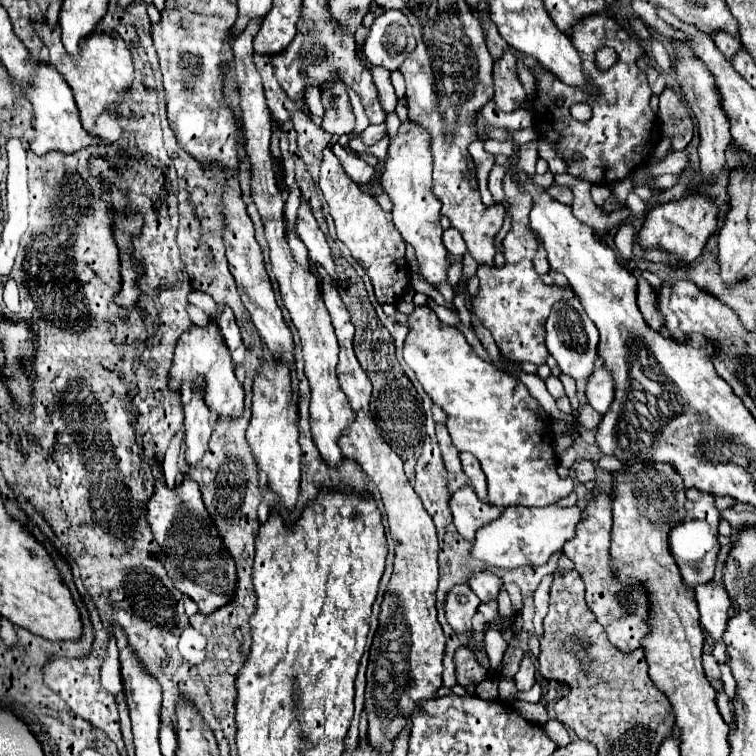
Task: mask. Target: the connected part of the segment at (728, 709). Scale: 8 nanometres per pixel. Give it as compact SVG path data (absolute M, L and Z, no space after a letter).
M718 692L718 710L728 726L734 726L734 708L728 702L728 696L724 692Z

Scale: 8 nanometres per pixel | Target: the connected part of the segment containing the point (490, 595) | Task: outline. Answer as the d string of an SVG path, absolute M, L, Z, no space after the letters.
M484 570L484 572L472 574L468 586L474 590L474 594L480 598L480 602L486 604L490 600L498 600L498 594L504 588L504 582L496 574Z

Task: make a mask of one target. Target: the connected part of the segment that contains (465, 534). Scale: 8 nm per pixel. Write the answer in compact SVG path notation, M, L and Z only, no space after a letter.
M460 488L450 498L454 526L464 540L474 540L474 534L482 524L496 520L502 510L498 506L482 502L472 488Z

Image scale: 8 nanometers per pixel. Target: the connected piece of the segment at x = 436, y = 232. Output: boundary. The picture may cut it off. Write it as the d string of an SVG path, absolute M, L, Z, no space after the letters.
M410 120L400 124L398 136L388 148L386 170L382 174L382 188L388 192L394 208L394 226L400 230L402 238L410 242L416 250L418 268L414 274L428 280L428 284L438 286L448 280L448 252L442 244L442 226L440 226L440 202L430 192L432 184L432 154L430 154L430 136L420 126Z

